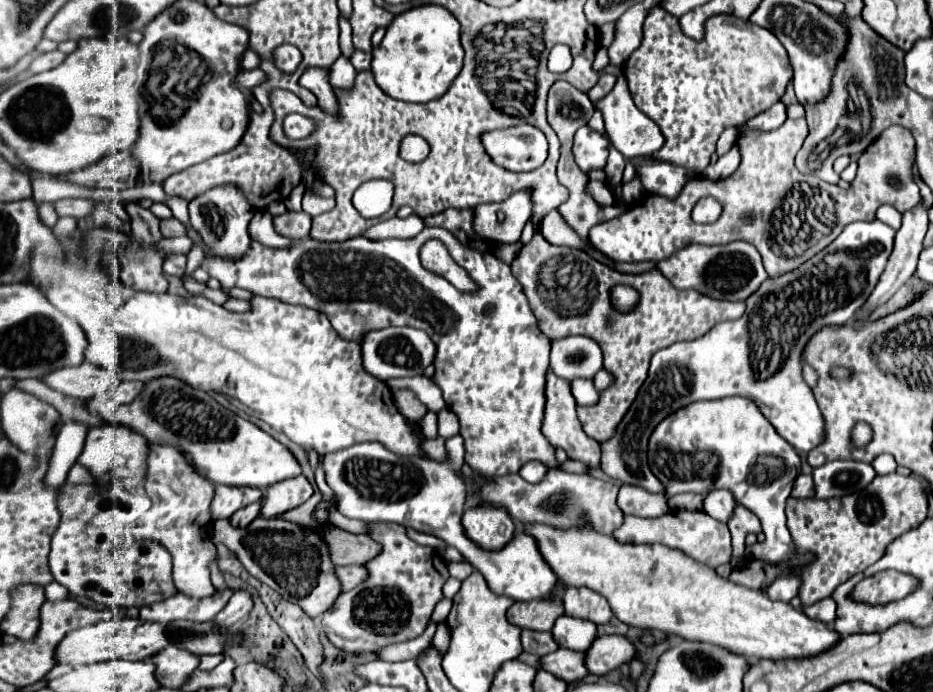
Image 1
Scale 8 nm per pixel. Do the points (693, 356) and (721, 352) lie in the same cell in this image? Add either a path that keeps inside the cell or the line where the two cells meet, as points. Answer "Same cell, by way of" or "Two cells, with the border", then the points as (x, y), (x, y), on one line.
Same cell, by way of (706, 359)

